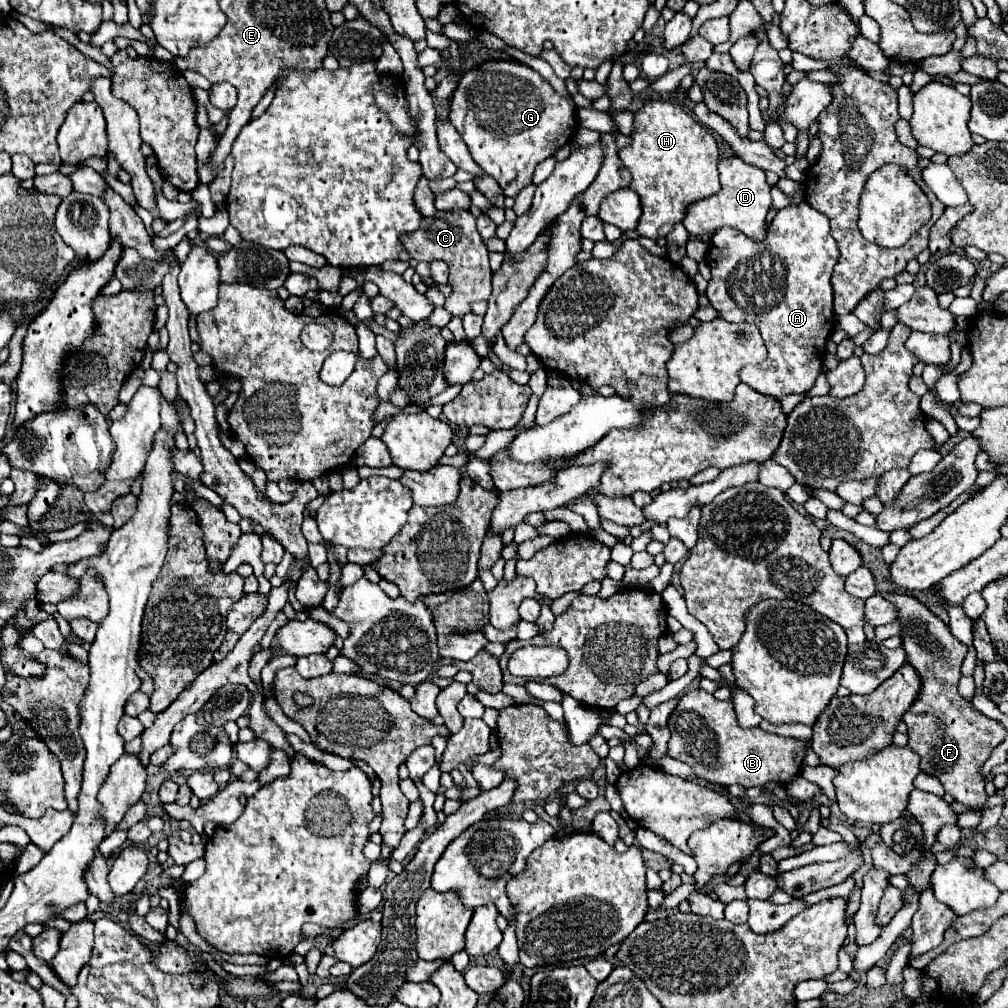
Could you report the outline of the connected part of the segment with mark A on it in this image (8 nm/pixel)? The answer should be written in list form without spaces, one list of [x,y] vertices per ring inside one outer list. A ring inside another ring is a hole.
[[[802,202],[774,216],[770,238],[762,244],[750,242],[734,228],[720,228],[710,240],[712,280],[706,290],[710,304],[724,320],[756,324],[768,348],[766,362],[742,370],[742,382],[760,394],[780,400],[786,394],[808,392],[822,372],[826,342],[834,328],[830,276],[838,260],[838,246],[828,228],[828,218]]]

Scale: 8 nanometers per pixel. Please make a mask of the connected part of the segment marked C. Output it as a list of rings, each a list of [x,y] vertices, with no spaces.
[[[450,210],[450,212],[436,212],[432,218],[422,220],[422,226],[402,238],[404,248],[412,254],[416,262],[432,262],[444,260],[450,268],[448,272],[448,286],[452,288],[450,296],[446,296],[444,308],[452,314],[462,318],[470,312],[470,304],[478,300],[488,300],[492,292],[492,270],[488,266],[488,250],[482,242],[482,236],[476,230],[476,218],[468,210]]]

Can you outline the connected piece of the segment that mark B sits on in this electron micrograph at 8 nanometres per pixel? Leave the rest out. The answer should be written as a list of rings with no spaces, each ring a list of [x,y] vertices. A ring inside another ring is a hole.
[[[702,688],[680,698],[668,720],[668,728],[672,734],[668,740],[668,756],[688,764],[698,782],[704,784],[740,784],[744,788],[764,786],[768,782],[786,784],[800,772],[808,748],[804,740],[768,734],[762,728],[742,730],[736,724],[734,706],[730,706],[730,702],[716,700]]]

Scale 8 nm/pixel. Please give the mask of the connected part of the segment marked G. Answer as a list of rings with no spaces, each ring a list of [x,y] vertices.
[[[486,60],[464,72],[452,96],[450,122],[460,126],[474,162],[512,198],[532,182],[536,166],[566,146],[576,130],[572,98],[558,96],[536,70],[516,60]]]

